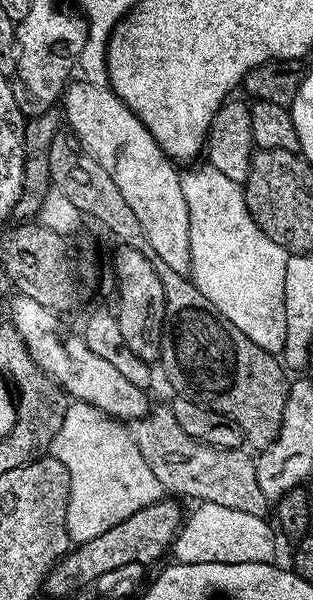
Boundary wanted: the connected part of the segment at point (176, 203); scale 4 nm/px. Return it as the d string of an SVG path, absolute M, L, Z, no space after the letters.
M81 78L71 79L66 85L66 91L62 93L60 108L64 113L65 123L66 120L70 123L67 124L69 131L73 132L84 146L84 150L88 150L88 154L92 154L92 158L100 162L100 167L110 175L112 182L116 182L120 195L128 201L128 207L136 213L136 219L144 230L144 238L148 238L153 259L165 262L177 272L189 273L188 202L184 202L182 177L179 169L174 169L177 168L175 161L163 154L150 131L144 126L144 122L140 122L138 115L119 96L101 84L93 84Z

